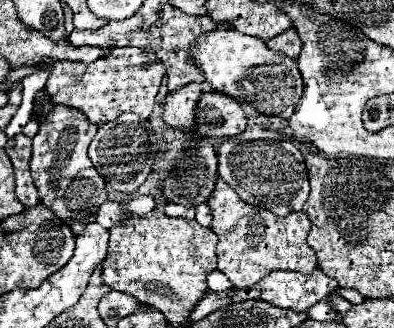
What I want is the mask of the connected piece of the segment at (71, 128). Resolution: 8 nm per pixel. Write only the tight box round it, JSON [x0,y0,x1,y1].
[31,89,107,235]

